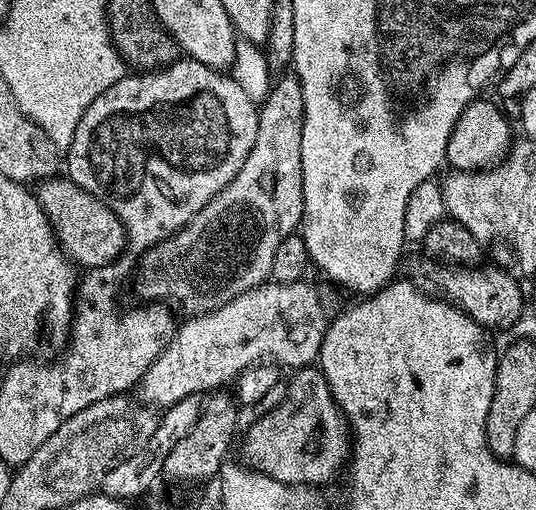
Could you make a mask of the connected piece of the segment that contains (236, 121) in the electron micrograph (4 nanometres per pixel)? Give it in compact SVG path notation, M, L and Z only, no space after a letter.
M180 59L161 69L139 71L134 75L136 77L124 75L120 81L113 83L113 87L101 91L101 95L97 95L97 99L89 103L85 115L81 115L81 123L77 123L73 143L65 150L65 173L73 184L80 185L82 189L89 191L89 195L101 199L101 203L105 203L119 216L127 232L127 249L135 252L135 255L142 255L145 250L151 249L167 237L172 237L177 230L188 225L193 215L197 215L197 211L201 211L201 207L205 207L209 199L217 196L235 178L237 171L245 163L249 151L253 151L253 143L257 139L259 111L257 105L250 101L232 76L218 69L205 67L205 63Z

